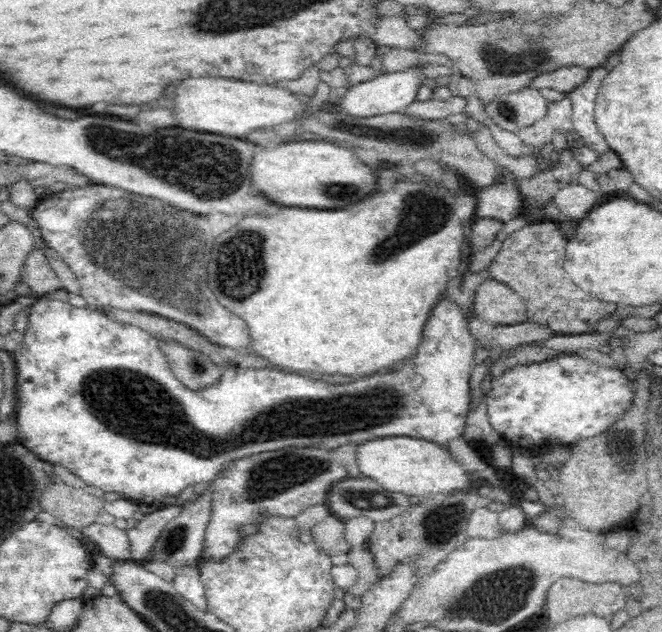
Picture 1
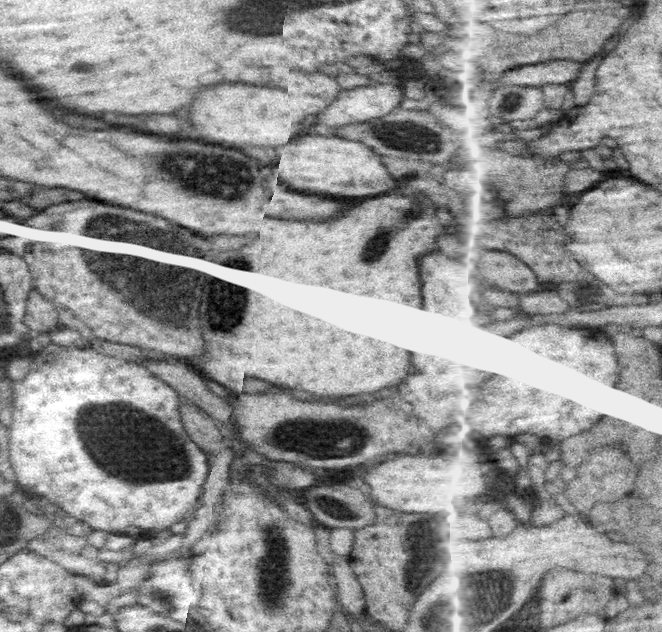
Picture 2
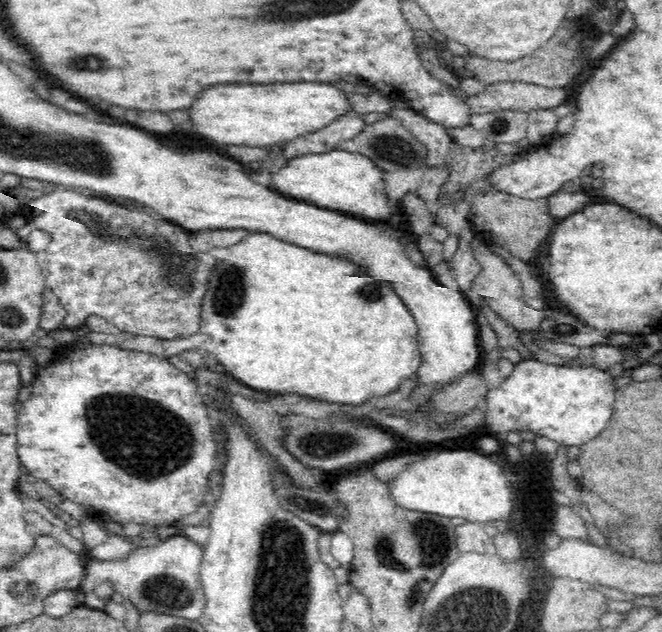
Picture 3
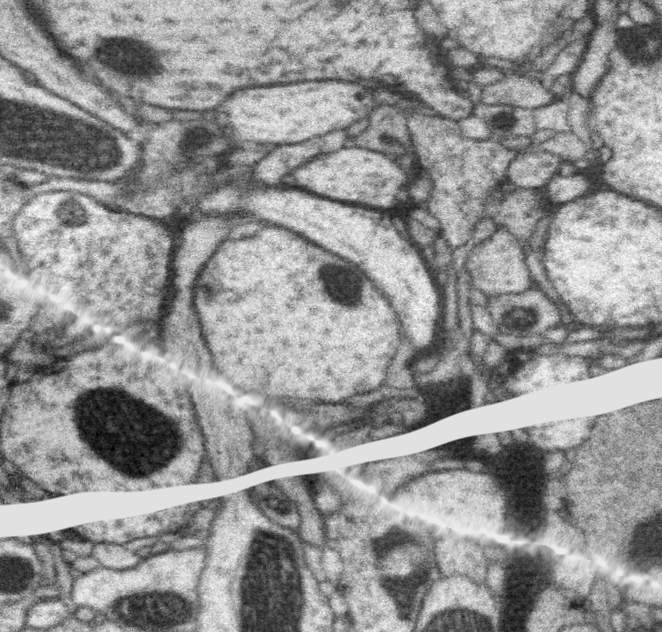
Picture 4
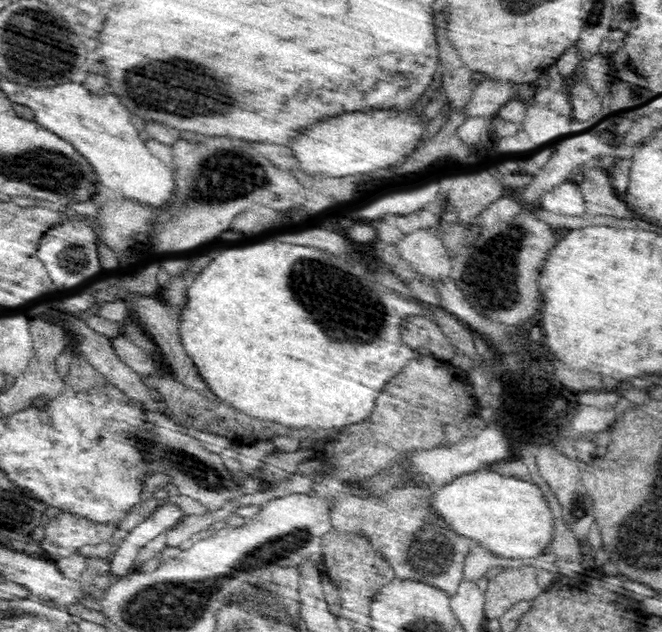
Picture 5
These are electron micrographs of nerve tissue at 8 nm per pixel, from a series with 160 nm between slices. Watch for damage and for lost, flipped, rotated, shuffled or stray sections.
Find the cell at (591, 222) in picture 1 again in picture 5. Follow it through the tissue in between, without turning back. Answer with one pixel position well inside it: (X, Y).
(625, 302)

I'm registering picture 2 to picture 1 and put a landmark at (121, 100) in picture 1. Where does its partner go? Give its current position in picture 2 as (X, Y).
(122, 107)

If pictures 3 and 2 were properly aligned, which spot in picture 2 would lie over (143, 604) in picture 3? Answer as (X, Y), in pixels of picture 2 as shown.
(130, 623)

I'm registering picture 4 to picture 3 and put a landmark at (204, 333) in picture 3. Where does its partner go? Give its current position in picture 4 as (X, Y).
(186, 314)

